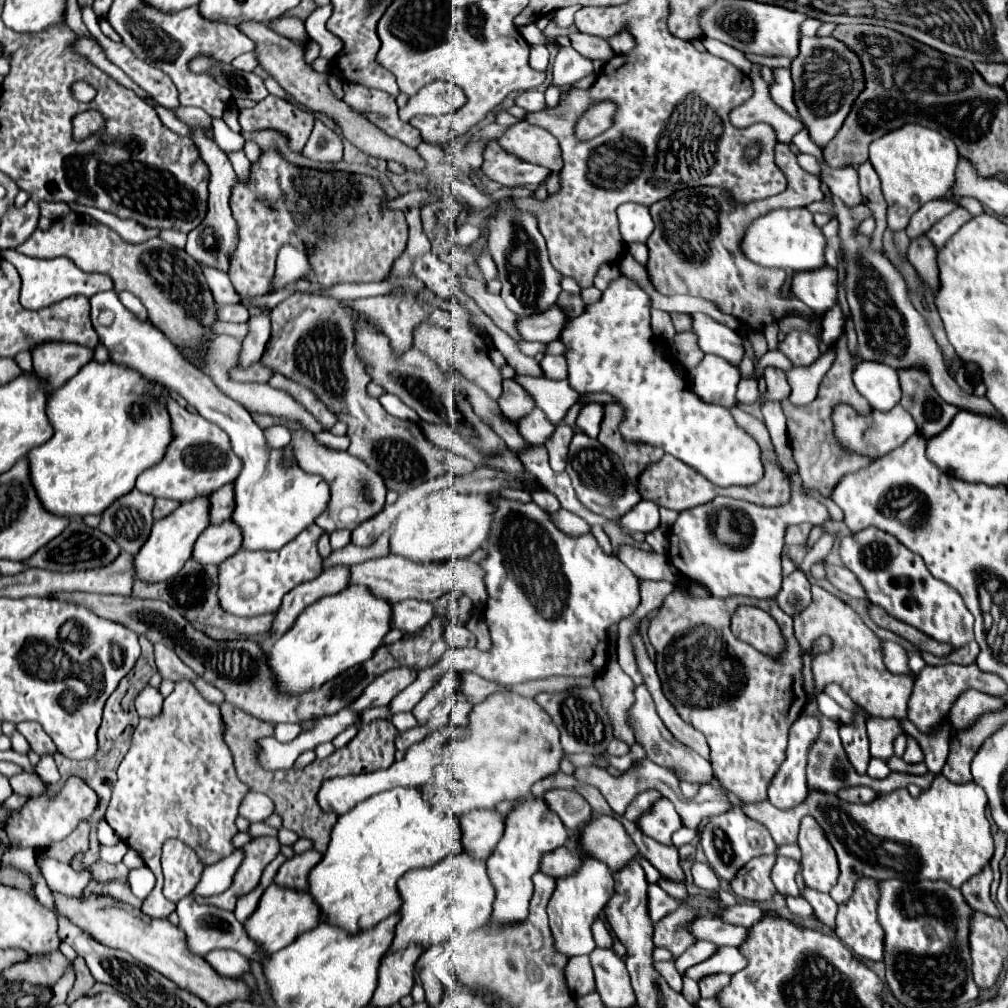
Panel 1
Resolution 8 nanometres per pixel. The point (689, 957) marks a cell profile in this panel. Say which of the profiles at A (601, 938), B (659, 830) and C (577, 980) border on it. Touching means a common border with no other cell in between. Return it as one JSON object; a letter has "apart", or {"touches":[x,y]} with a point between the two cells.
{"A":"apart","B":"apart","C":"apart"}

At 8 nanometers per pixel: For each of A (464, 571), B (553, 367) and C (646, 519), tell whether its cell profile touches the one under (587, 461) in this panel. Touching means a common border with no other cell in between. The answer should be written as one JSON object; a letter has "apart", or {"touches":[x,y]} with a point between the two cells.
{"A":"apart","B":"apart","C":{"touches":[629,509]}}

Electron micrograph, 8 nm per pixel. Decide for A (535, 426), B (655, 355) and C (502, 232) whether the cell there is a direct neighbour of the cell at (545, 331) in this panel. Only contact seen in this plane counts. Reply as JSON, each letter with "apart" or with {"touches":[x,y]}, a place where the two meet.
{"A":"apart","B":{"touches":[562,328]},"C":{"touches":[538,312]}}

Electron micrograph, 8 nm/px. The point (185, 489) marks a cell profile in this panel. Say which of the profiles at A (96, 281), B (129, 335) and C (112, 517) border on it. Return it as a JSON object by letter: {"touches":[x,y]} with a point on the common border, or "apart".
{"A":"apart","B":{"touches":[229,441]},"C":{"touches":[145,493]}}

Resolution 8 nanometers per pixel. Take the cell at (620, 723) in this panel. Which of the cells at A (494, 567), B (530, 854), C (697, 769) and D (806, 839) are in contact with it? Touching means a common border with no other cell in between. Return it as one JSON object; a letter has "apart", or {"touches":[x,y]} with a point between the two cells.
{"A":{"touches":[602,670]},"B":"apart","C":{"touches":[626,718]},"D":"apart"}

